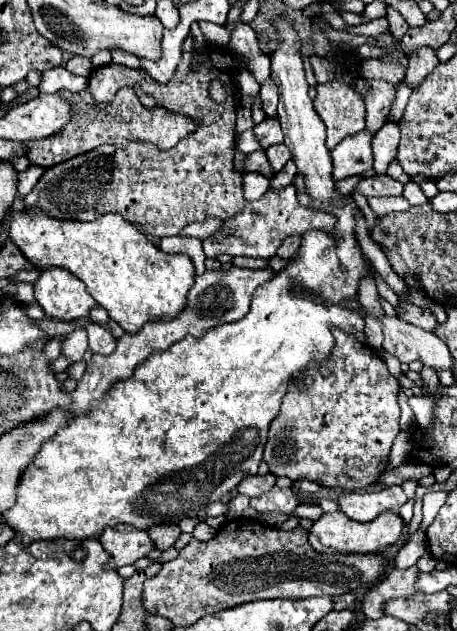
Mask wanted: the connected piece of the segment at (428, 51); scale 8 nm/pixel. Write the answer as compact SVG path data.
M418 48L416 52L408 54L408 70L406 70L406 78L404 82L412 88L416 88L420 84L420 80L424 80L438 64L438 56L434 48Z

